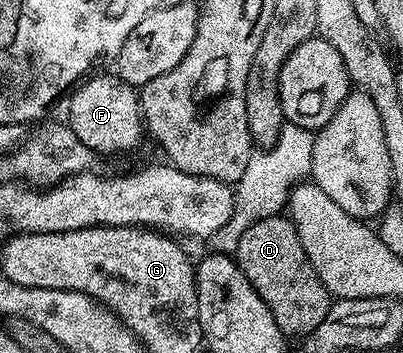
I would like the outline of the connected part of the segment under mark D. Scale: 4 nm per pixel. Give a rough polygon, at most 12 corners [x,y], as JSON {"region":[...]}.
{"region":[[291,218],[251,224],[234,257],[284,335],[334,299]]}

